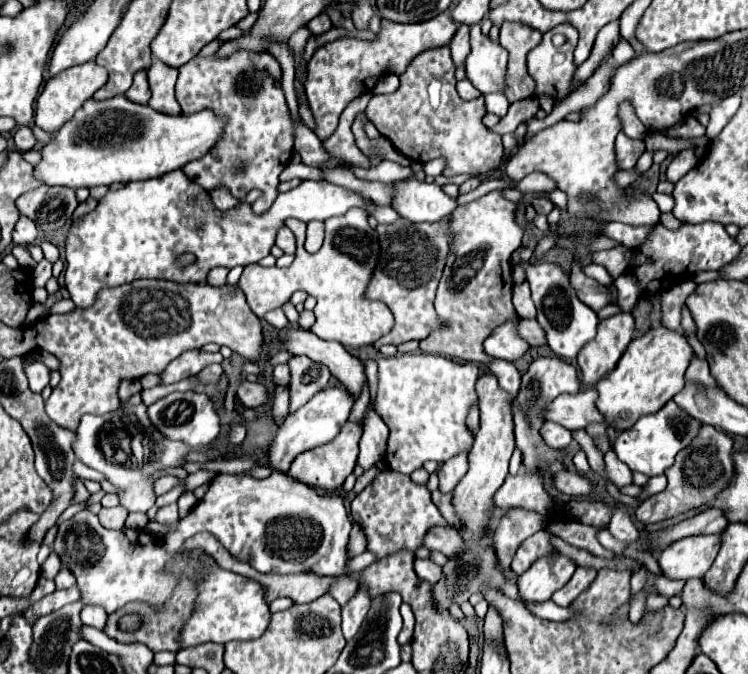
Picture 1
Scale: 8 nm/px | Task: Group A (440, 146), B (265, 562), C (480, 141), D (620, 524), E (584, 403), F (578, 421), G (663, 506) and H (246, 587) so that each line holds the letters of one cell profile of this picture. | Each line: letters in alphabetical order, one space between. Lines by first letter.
A C
B
D
E F
G
H

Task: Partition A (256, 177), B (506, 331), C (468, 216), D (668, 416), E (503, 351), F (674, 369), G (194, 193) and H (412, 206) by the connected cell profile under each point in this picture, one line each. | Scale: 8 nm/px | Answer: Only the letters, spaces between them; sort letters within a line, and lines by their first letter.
A
B E
C
D
F
G
H

